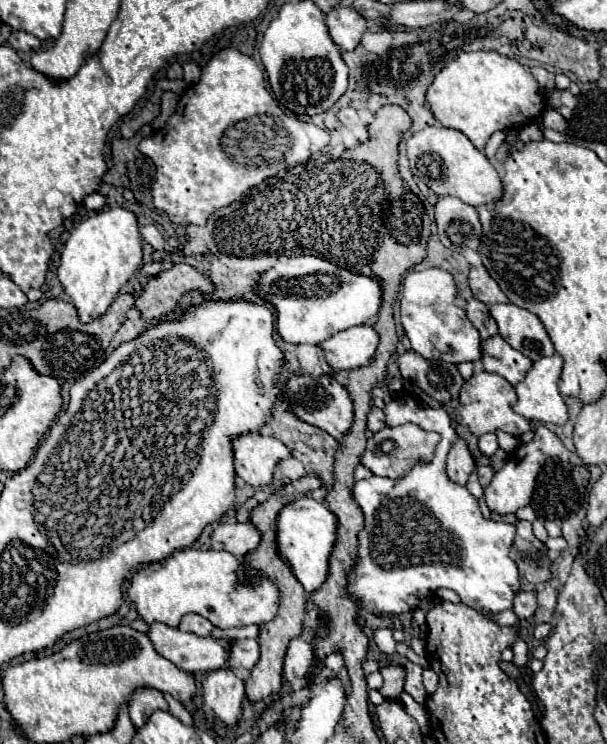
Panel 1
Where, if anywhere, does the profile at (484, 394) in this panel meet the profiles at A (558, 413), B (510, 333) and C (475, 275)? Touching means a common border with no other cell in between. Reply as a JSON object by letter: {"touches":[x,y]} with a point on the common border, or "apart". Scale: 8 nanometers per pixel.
{"A":{"touches":[517,411]},"B":"apart","C":"apart"}

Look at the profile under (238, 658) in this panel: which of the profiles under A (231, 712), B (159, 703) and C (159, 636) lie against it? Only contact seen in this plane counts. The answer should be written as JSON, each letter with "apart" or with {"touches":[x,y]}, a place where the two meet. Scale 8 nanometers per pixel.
{"A":{"touches":[232,669]},"B":"apart","C":{"touches":[229,653]}}

